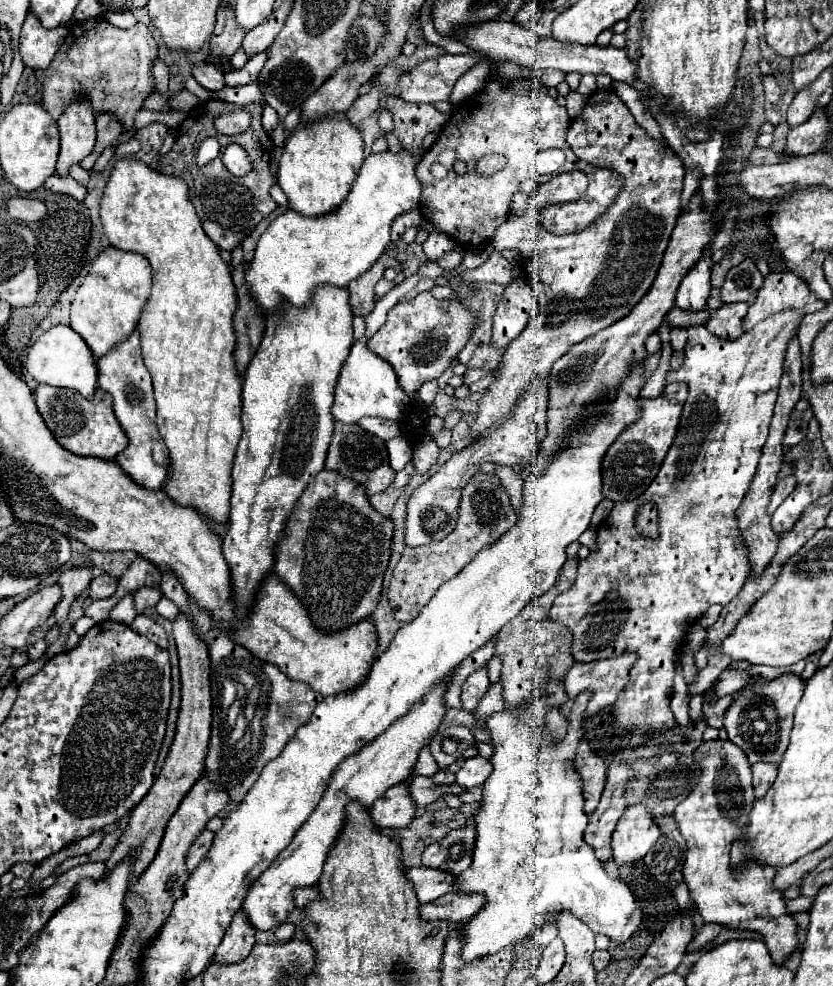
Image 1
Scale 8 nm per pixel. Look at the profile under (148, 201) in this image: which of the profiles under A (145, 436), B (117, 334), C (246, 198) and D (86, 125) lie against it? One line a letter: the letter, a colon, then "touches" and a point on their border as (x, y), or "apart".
A: touches (155, 407)
B: touches (151, 275)
C: touches (192, 204)
D: apart

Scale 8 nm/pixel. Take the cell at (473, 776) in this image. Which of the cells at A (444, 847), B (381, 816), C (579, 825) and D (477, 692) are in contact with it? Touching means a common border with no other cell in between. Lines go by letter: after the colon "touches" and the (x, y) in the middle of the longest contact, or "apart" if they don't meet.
A: apart
B: apart
C: touches (491, 771)
D: apart

